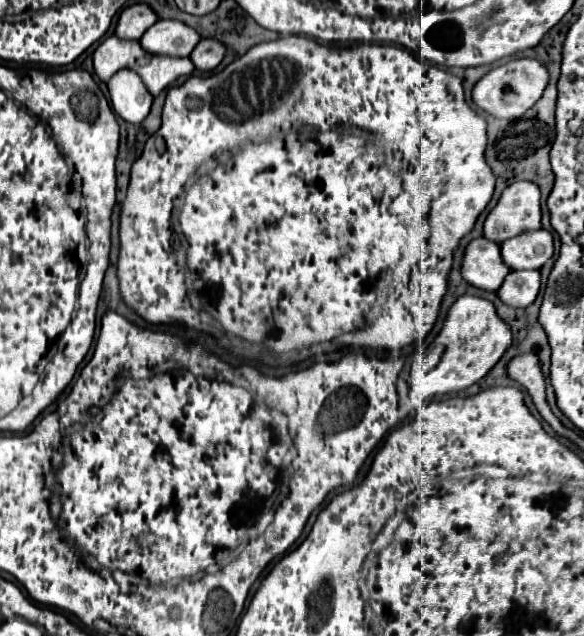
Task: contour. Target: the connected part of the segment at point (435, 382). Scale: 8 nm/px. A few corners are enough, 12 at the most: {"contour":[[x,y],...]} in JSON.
{"contour":[[465,294],[411,376],[411,410],[481,380],[511,346],[489,300]]}

